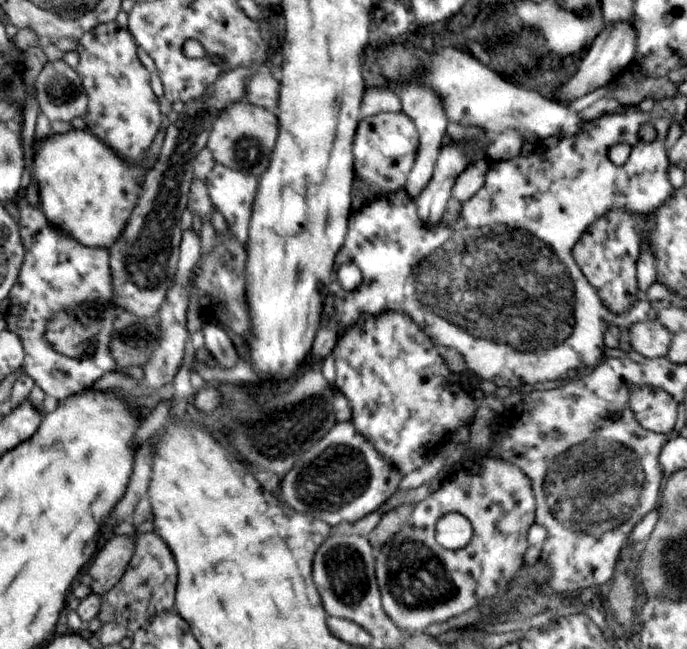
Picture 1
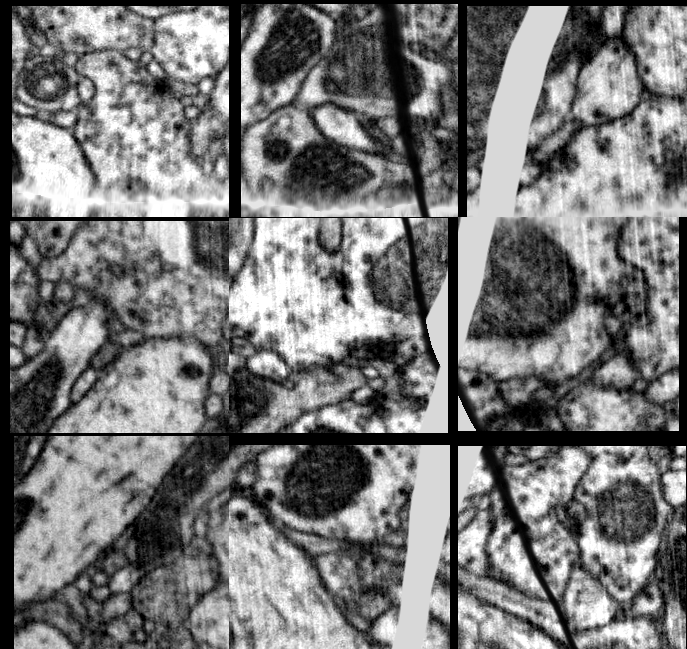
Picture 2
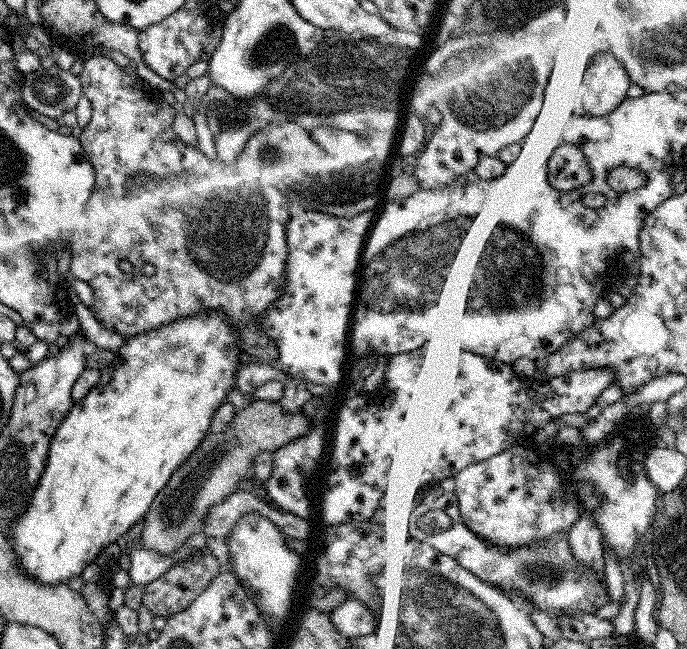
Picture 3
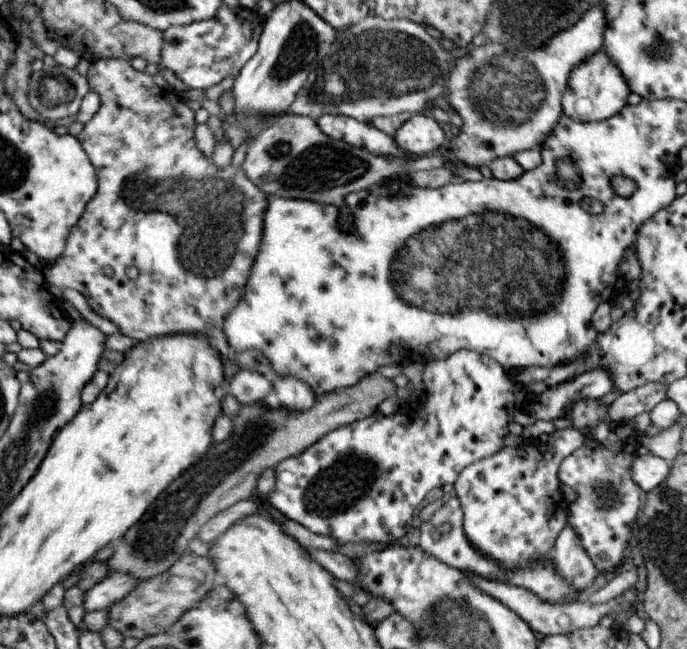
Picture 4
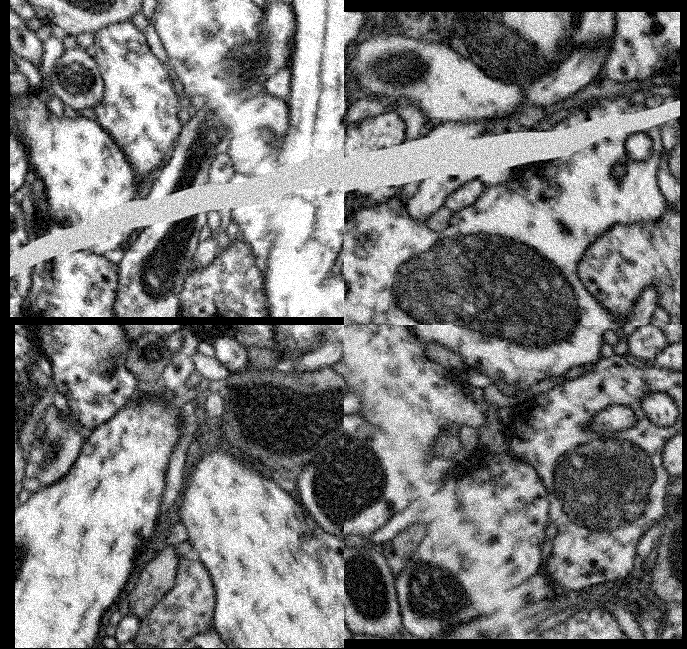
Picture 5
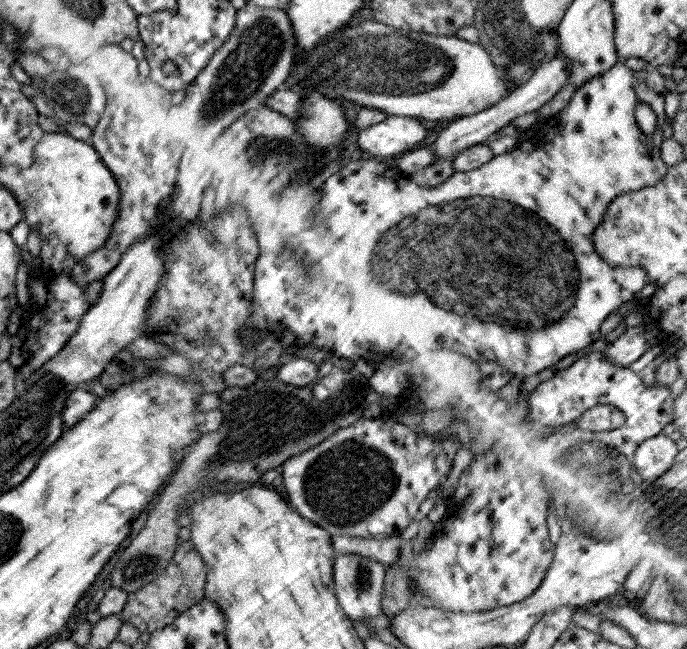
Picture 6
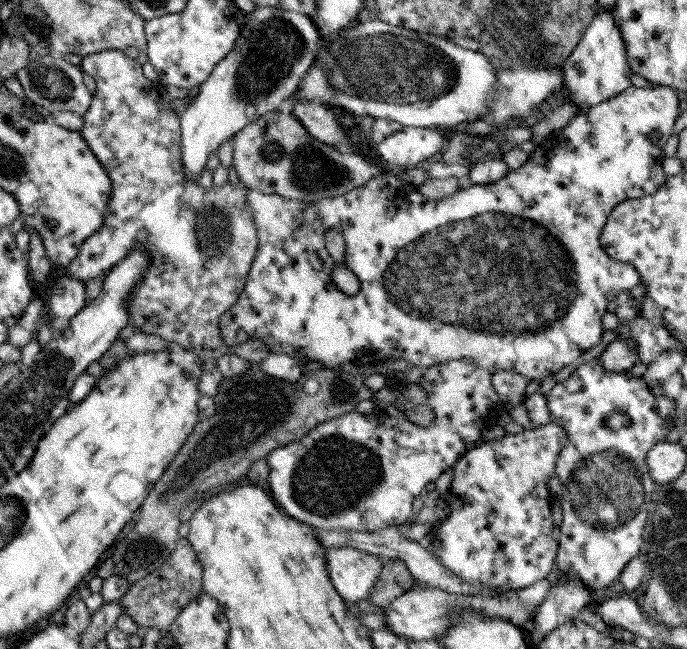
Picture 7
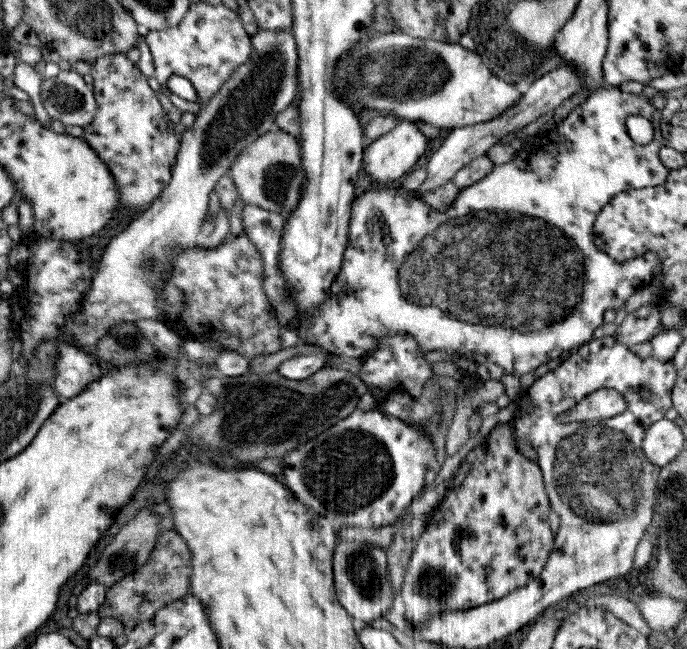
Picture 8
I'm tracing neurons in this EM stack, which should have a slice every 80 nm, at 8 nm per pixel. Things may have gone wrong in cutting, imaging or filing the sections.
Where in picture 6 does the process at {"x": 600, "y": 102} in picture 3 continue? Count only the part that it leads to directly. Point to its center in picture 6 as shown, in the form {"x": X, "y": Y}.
{"x": 585, "y": 35}

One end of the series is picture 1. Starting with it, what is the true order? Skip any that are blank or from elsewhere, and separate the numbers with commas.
1, 5, 8, 6, 7, 2, 4, 3

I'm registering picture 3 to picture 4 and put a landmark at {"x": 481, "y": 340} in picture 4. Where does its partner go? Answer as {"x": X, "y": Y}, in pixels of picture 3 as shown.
{"x": 475, "y": 341}

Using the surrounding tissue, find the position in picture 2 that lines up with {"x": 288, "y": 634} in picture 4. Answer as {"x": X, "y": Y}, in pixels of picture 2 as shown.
{"x": 267, "y": 637}

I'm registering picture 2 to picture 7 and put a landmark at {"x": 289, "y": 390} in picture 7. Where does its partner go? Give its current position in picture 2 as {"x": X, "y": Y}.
{"x": 275, "y": 381}

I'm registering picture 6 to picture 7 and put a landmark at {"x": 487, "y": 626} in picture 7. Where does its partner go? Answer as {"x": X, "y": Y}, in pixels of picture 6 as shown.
{"x": 485, "y": 645}

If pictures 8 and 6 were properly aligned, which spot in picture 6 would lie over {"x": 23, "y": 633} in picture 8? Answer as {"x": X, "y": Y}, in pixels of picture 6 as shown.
{"x": 41, "y": 642}

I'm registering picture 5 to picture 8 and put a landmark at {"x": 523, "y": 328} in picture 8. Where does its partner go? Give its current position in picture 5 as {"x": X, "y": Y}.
{"x": 524, "y": 339}

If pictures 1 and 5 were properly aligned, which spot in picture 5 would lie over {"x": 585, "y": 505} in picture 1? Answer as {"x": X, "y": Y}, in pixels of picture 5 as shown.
{"x": 596, "y": 500}

